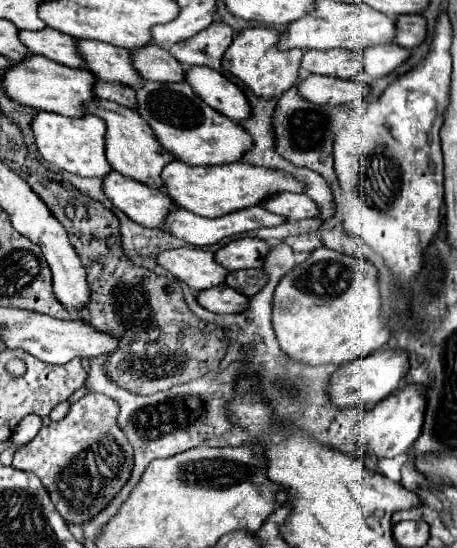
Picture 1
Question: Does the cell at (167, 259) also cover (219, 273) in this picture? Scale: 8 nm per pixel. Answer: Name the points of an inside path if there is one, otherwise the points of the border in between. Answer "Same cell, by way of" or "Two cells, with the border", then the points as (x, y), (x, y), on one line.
Same cell, by way of (208, 278)

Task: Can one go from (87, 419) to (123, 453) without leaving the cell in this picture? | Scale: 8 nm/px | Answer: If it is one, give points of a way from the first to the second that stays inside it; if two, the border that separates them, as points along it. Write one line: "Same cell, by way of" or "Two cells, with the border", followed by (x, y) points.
Same cell, by way of (105, 439)

